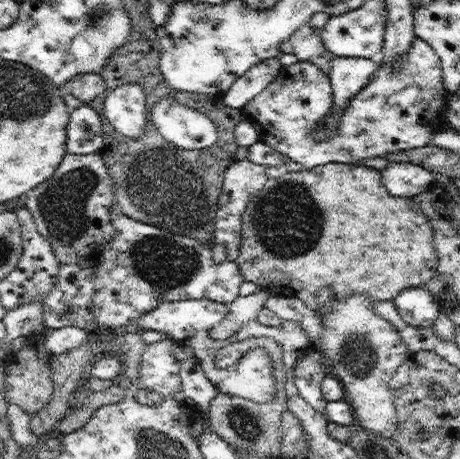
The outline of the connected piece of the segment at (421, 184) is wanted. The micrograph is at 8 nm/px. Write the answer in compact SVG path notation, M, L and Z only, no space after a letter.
M389 162L381 170L381 183L391 195L412 198L421 194L435 183L435 178L424 167L409 162Z

